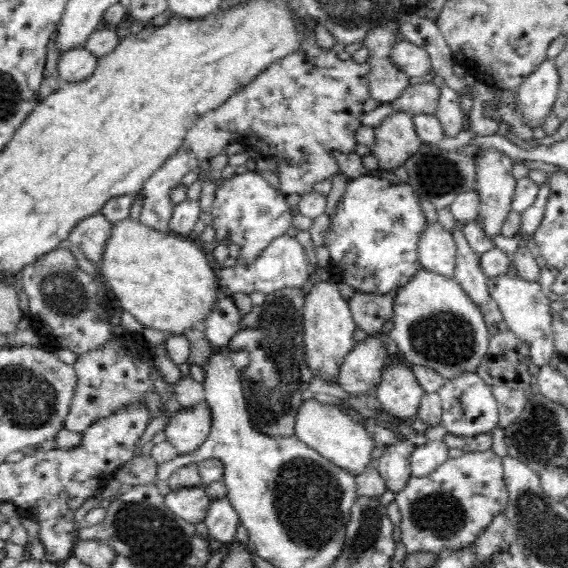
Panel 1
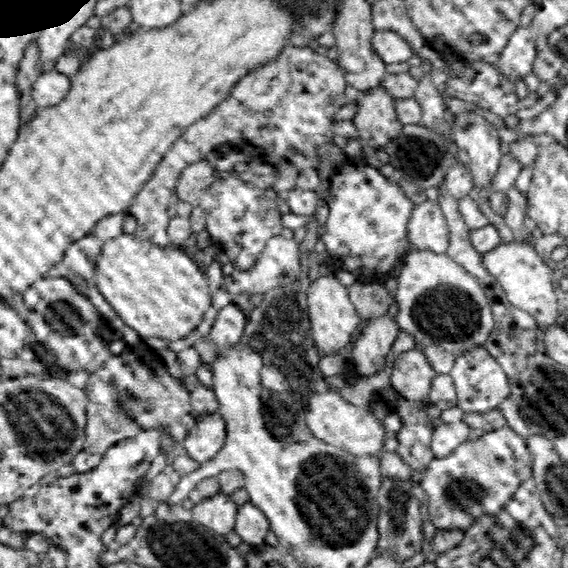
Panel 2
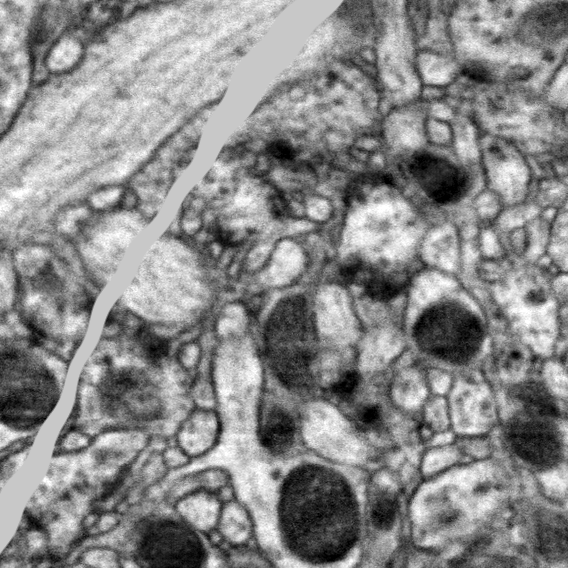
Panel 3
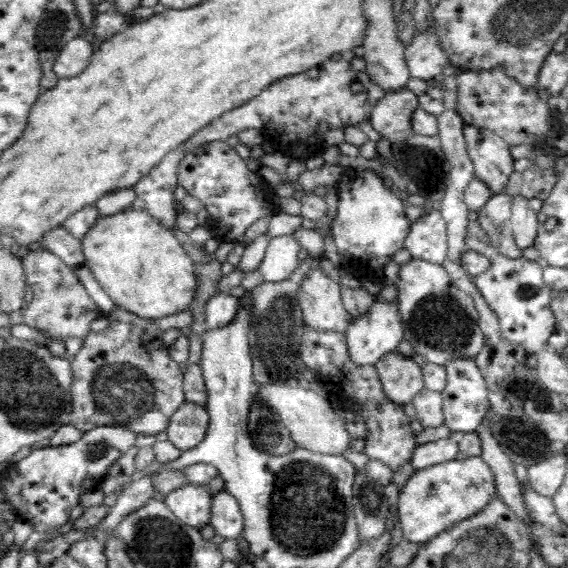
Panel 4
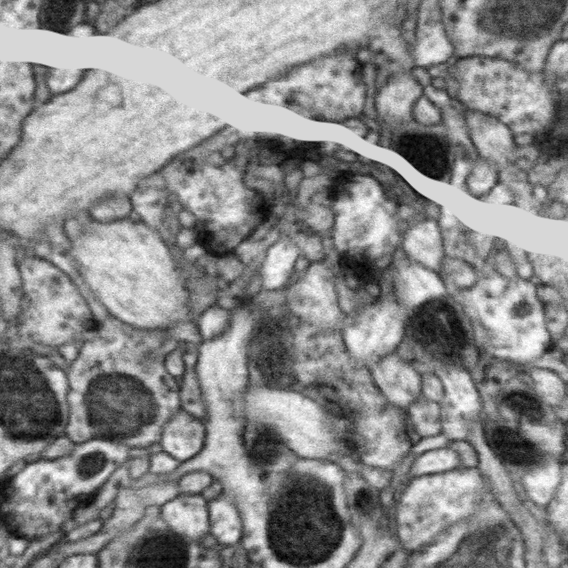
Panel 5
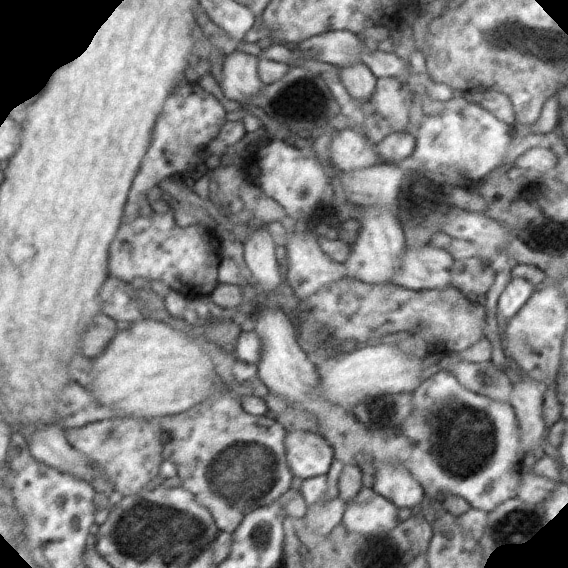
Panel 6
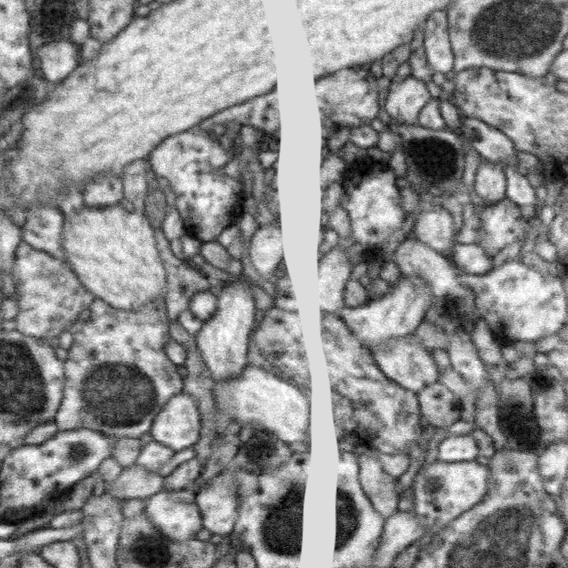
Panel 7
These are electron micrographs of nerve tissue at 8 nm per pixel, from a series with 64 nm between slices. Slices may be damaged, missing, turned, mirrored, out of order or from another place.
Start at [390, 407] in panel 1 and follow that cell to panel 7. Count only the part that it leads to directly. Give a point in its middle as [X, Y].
[403, 359]

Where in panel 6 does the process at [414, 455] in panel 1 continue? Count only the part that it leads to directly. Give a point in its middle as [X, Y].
[517, 293]

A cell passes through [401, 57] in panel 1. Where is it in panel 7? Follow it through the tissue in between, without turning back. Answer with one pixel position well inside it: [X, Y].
[436, 46]

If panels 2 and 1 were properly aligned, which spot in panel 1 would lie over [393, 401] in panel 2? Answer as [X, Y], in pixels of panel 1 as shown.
[379, 413]

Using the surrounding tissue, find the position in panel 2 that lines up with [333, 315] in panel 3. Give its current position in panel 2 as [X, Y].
[327, 305]

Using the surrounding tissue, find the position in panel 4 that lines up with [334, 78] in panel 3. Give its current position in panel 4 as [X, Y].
[321, 70]

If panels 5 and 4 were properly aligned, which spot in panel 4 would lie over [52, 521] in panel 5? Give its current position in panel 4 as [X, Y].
[57, 506]

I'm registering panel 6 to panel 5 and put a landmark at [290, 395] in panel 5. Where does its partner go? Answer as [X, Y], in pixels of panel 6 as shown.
[361, 354]

